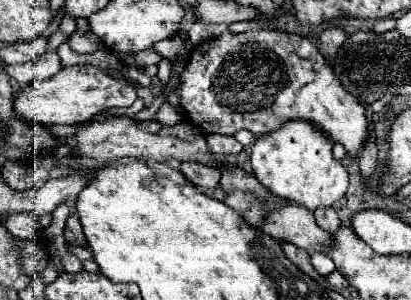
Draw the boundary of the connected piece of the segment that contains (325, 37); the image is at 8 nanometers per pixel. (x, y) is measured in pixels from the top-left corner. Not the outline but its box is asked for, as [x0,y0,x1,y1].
[319,27,347,47]

